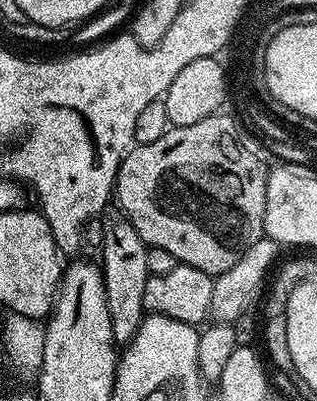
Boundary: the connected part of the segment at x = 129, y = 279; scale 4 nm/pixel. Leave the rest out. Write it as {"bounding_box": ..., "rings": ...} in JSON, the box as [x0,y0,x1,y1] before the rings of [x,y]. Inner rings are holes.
{"bounding_box":[100,209,150,344],"rings":[[[110,209],[102,215],[103,231],[100,233],[101,258],[106,301],[109,303],[110,322],[116,343],[126,344],[135,336],[145,315],[145,282],[150,276],[146,265],[147,245],[118,209]]]}

